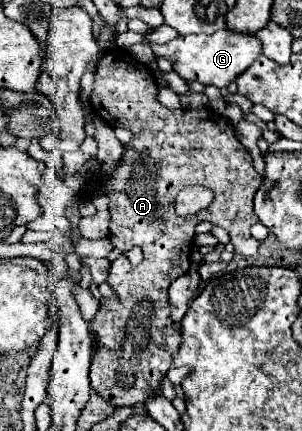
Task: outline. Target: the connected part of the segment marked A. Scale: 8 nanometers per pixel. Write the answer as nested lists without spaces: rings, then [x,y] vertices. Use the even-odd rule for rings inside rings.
[[[113,48],[107,50],[101,56],[101,62],[97,62],[95,70],[95,84],[91,94],[91,108],[97,116],[101,116],[109,126],[113,128],[127,128],[133,132],[129,140],[129,150],[123,154],[121,162],[97,178],[97,182],[87,184],[81,192],[83,198],[95,198],[99,194],[105,194],[109,198],[109,212],[111,212],[111,224],[109,224],[109,240],[119,250],[131,250],[133,246],[139,246],[143,250],[143,262],[139,266],[131,266],[127,256],[121,254],[115,262],[109,266],[109,278],[107,284],[113,288],[115,298],[101,298],[99,312],[91,320],[91,332],[97,336],[97,344],[91,358],[89,378],[91,388],[105,398],[111,406],[135,406],[143,404],[149,394],[159,390],[161,378],[167,374],[167,370],[173,366],[173,354],[179,348],[181,334],[175,328],[173,320],[169,318],[169,300],[167,300],[167,288],[173,280],[177,280],[181,274],[185,274],[191,266],[189,260],[189,248],[191,248],[191,236],[195,234],[195,226],[203,220],[211,222],[213,226],[221,226],[229,232],[231,242],[235,246],[235,254],[253,258],[257,254],[259,242],[251,238],[249,228],[257,222],[257,216],[253,214],[253,196],[259,190],[263,176],[259,176],[253,168],[253,158],[247,152],[247,148],[239,142],[235,128],[219,116],[215,110],[169,110],[157,102],[157,82],[155,76],[145,70],[147,66],[137,62],[125,48]],[[189,184],[201,184],[209,190],[213,190],[215,198],[209,204],[209,208],[193,214],[193,216],[179,216],[175,212],[175,198],[177,194],[189,186]]]

